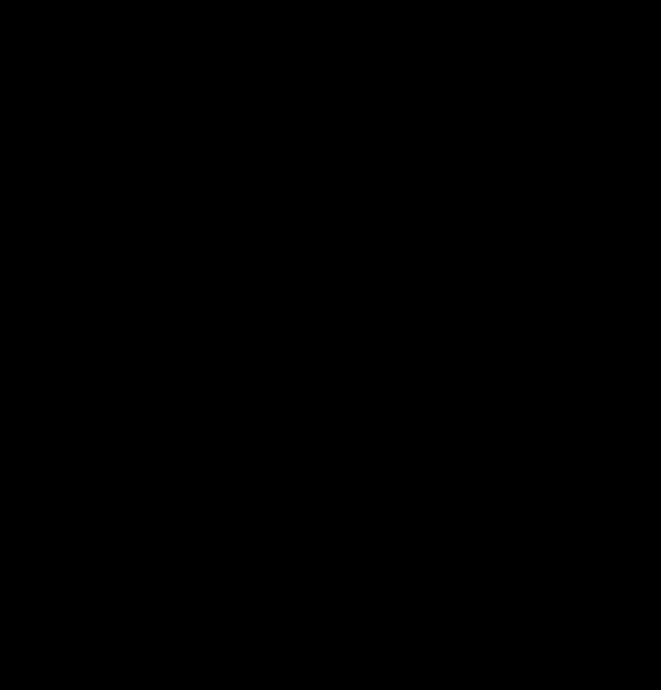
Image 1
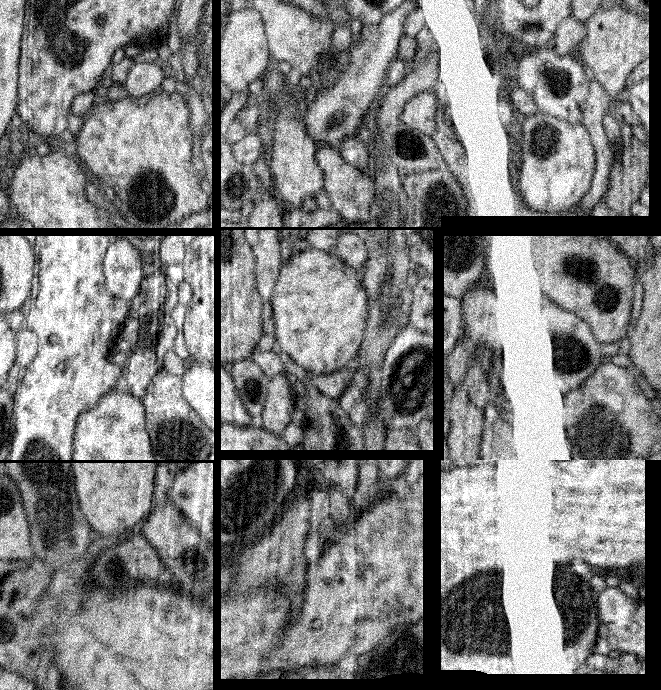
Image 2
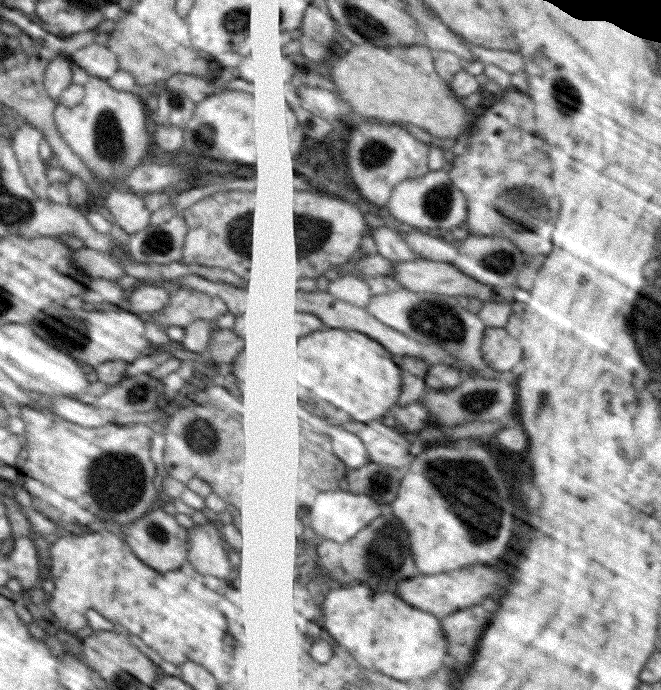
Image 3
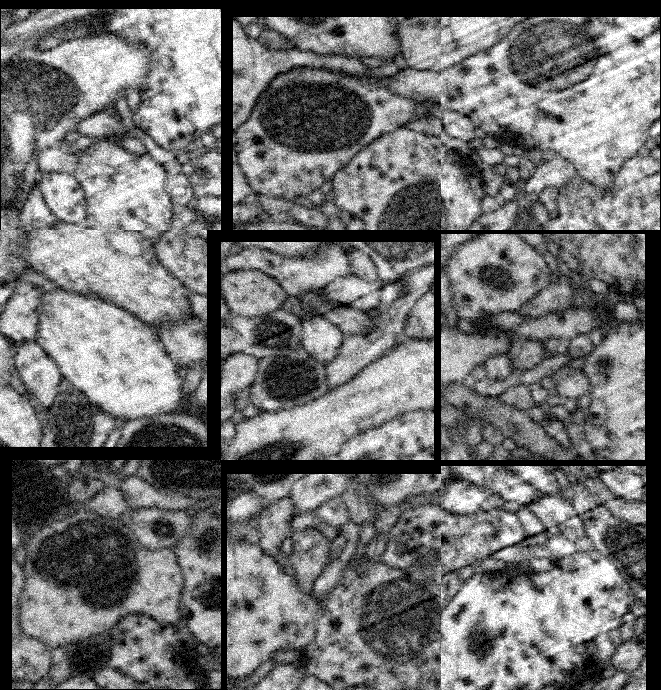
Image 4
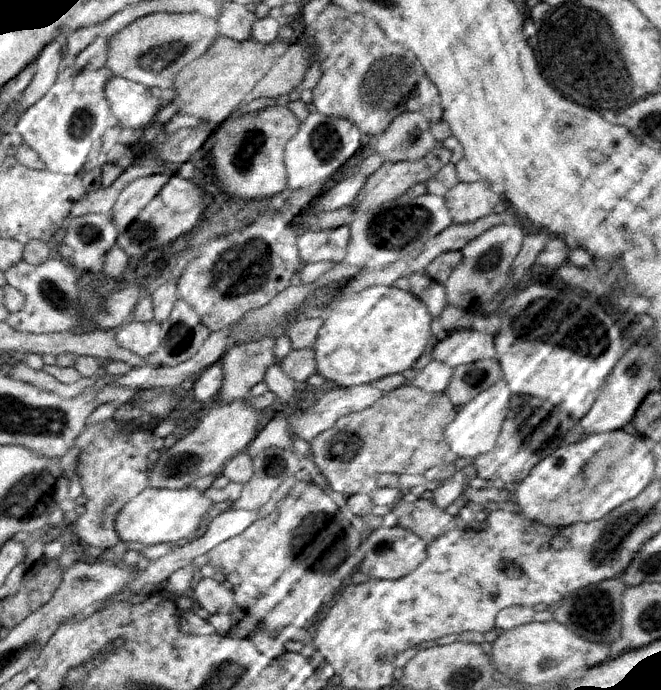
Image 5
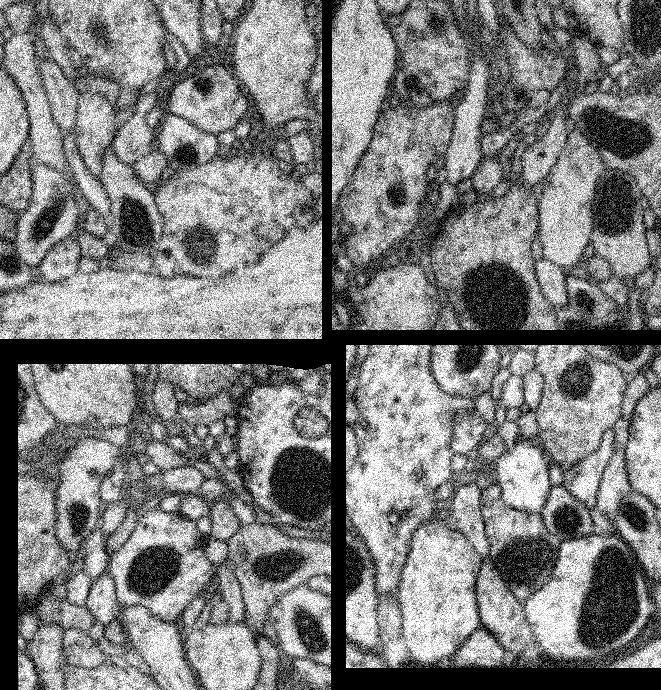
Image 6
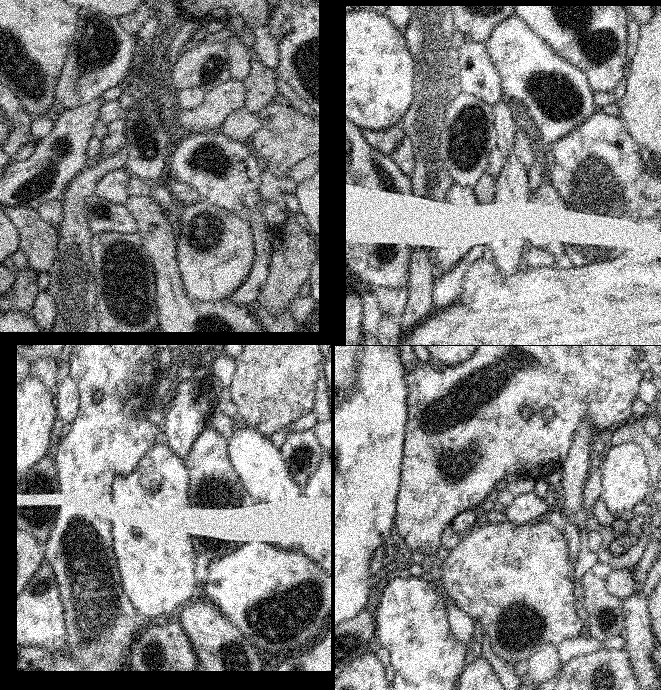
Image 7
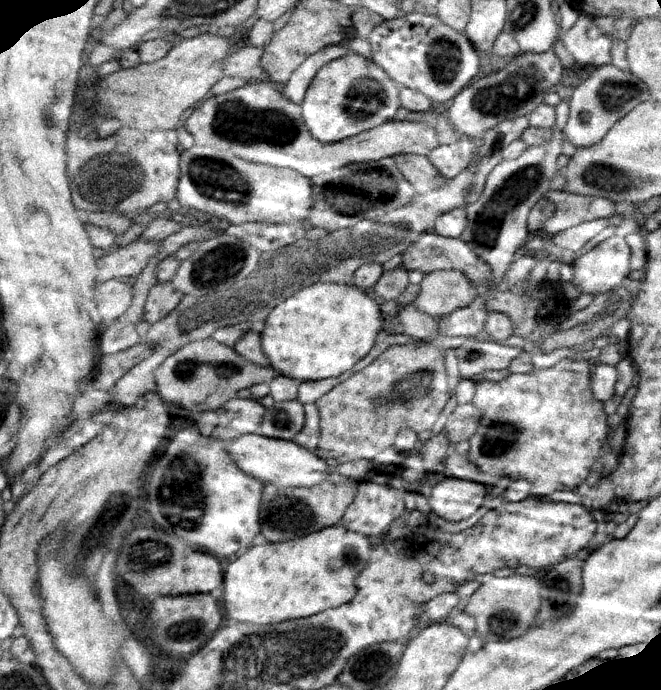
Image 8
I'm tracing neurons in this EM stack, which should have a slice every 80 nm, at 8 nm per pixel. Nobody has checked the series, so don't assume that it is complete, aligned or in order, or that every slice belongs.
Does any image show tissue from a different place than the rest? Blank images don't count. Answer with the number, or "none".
4

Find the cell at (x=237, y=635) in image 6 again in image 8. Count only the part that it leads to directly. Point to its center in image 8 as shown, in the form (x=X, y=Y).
(x=351, y=94)

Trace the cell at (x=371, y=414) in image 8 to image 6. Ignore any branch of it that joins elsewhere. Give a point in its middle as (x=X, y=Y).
(x=582, y=397)

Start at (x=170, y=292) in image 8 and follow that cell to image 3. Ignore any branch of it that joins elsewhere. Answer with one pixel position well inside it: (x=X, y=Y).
(x=501, y=350)

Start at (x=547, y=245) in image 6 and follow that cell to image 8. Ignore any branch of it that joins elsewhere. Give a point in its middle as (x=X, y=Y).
(x=602, y=268)

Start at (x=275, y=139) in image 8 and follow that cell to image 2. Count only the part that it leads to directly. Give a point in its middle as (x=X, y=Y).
(x=583, y=273)

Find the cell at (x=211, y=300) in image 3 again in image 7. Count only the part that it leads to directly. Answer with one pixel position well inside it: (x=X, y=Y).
(x=39, y=241)

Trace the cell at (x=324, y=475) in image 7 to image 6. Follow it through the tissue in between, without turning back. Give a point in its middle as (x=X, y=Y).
(x=614, y=484)

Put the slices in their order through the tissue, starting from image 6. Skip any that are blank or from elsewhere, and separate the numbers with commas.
6, 3, 5, 2, 7, 8

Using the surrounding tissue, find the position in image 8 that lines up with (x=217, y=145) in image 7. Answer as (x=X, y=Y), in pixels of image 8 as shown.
(x=449, y=44)

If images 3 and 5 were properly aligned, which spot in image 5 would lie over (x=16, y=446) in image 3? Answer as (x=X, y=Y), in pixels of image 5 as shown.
(x=218, y=589)

